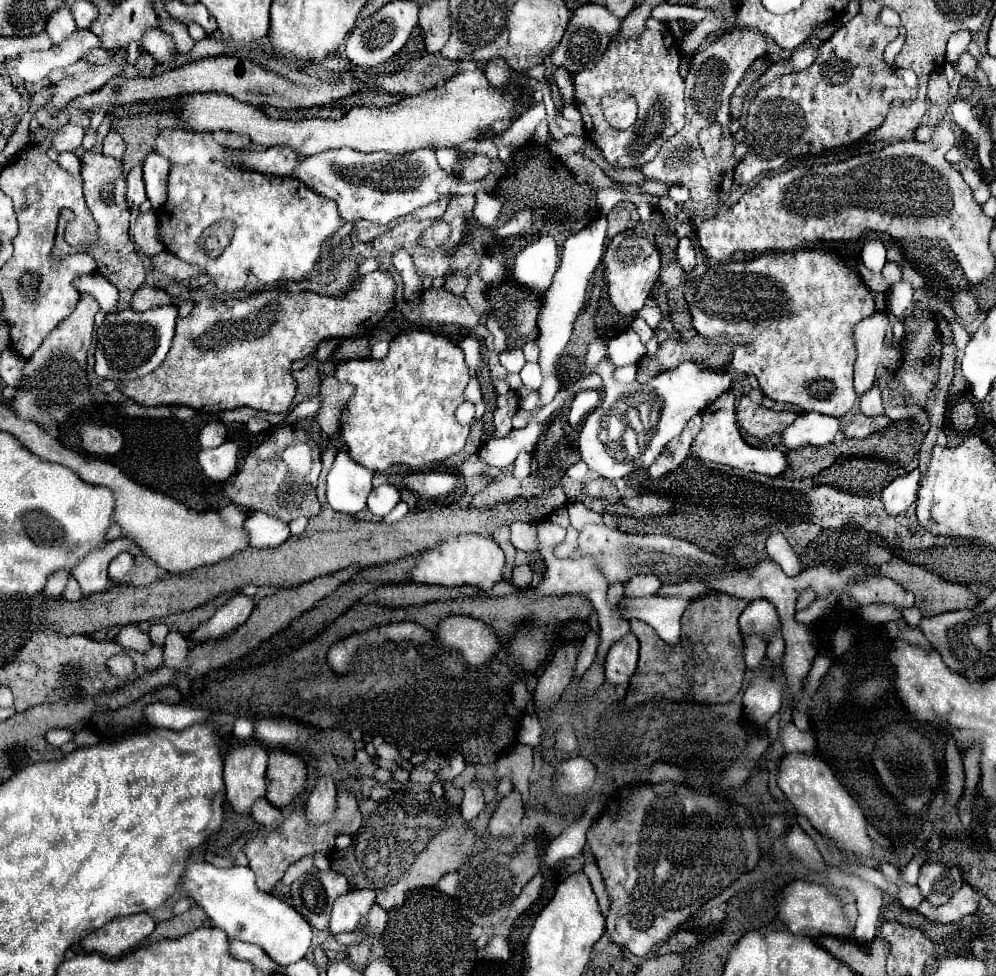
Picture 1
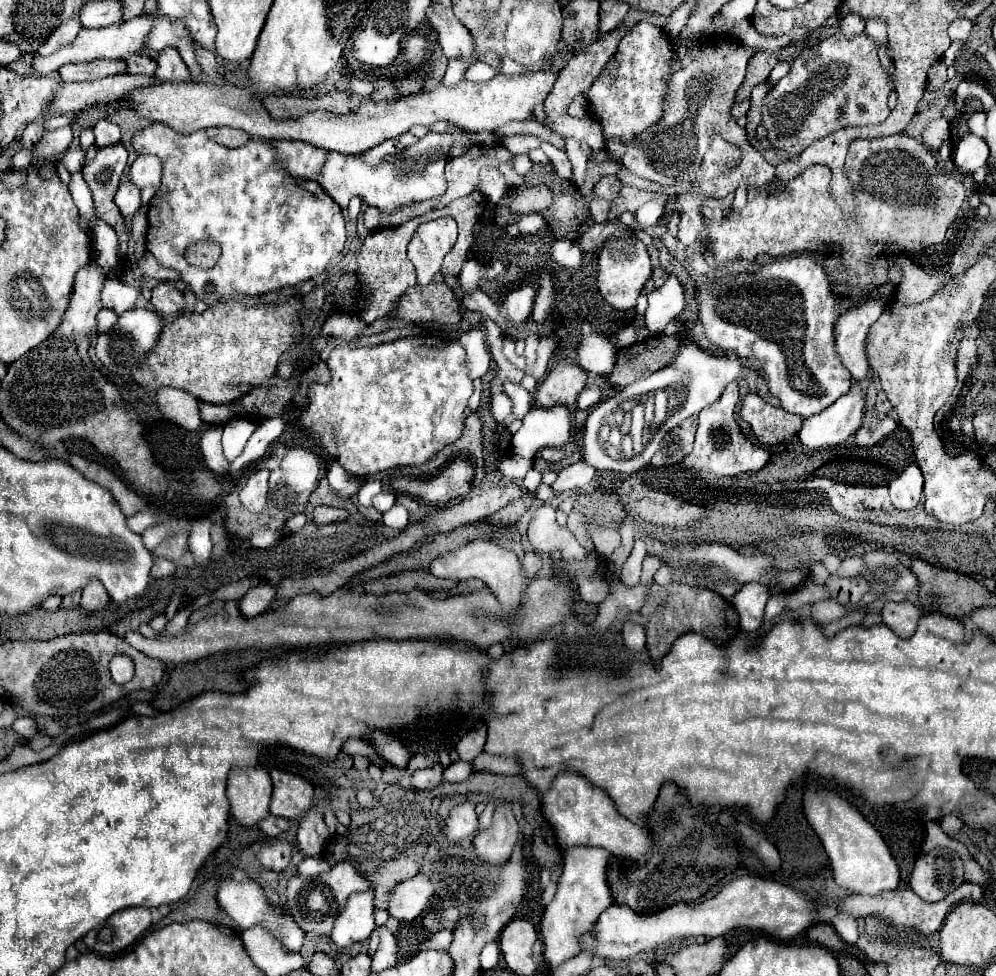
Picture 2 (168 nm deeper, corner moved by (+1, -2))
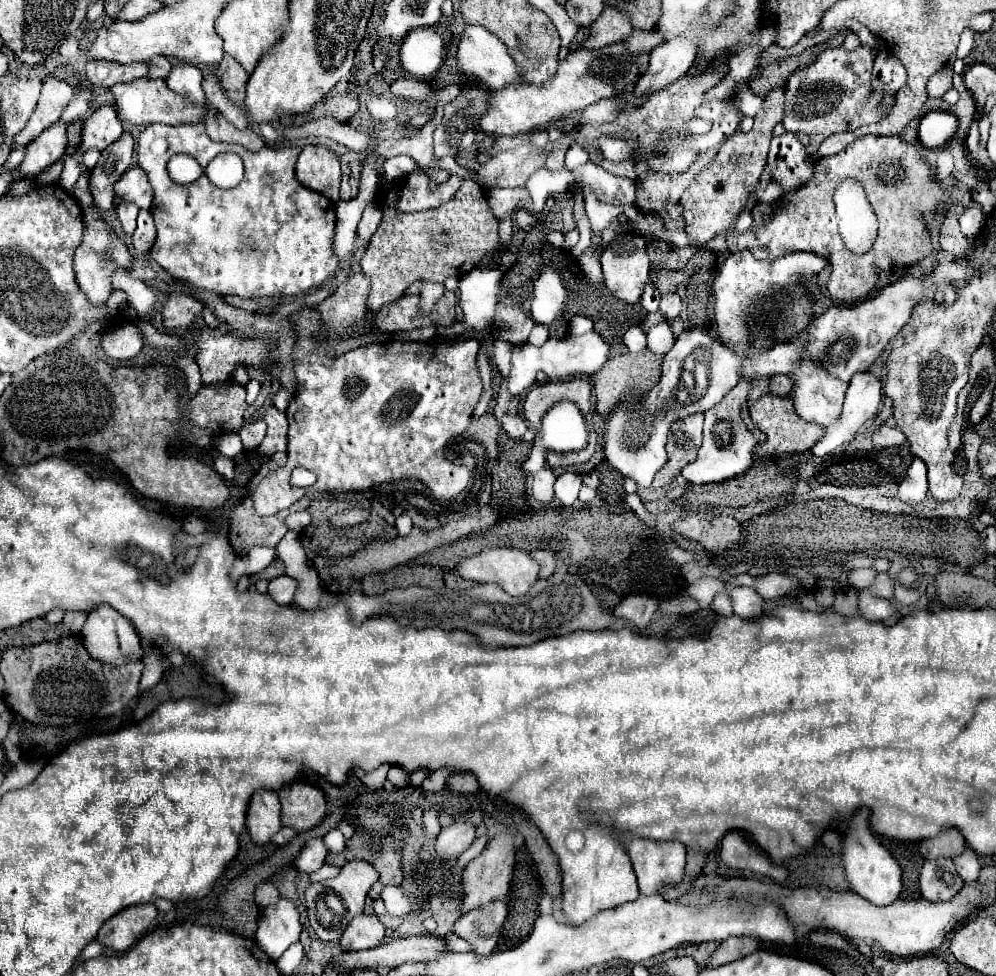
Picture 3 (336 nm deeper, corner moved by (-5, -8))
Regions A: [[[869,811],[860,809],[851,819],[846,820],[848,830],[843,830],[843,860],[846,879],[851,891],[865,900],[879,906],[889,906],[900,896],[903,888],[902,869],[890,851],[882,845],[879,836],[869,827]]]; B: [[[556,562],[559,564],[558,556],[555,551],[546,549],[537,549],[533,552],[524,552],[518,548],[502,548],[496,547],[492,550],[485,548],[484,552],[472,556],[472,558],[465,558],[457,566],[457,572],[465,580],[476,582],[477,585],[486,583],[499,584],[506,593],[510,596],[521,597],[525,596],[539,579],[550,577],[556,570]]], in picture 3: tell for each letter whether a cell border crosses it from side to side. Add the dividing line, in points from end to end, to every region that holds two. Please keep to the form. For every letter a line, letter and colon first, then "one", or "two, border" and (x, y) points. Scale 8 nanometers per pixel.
A: one
B: two, border (529, 552), (539, 566), (539, 578)

